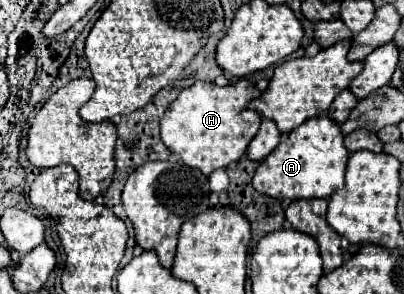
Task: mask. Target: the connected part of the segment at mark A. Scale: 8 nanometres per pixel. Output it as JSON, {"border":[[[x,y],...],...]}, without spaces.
{"border":[[[326,115],[308,119],[294,131],[290,131],[280,145],[258,165],[252,185],[258,193],[274,197],[274,199],[328,199],[336,189],[344,183],[348,151],[344,147],[344,137],[340,133],[340,125],[328,119]]]}

